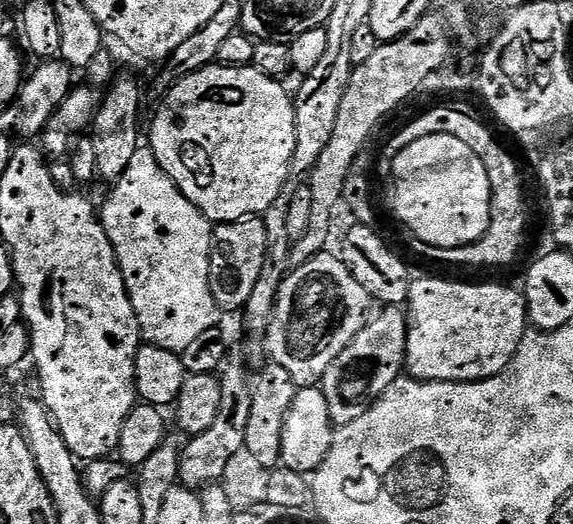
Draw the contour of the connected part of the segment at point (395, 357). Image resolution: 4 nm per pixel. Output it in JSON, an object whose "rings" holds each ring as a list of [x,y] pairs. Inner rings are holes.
{"rings":[[[384,308],[384,309],[381,309],[381,311],[382,311],[382,312],[381,312],[381,314],[380,314],[380,315],[378,315],[378,316],[377,316],[377,318],[376,318],[376,315],[375,315],[375,317],[373,317],[373,318],[372,318],[372,319],[371,319],[371,321],[369,321],[369,323],[368,323],[368,325],[367,325],[367,326],[365,326],[365,327],[364,327],[364,330],[363,330],[363,331],[362,331],[362,332],[360,332],[360,333],[359,333],[359,334],[358,334],[358,336],[357,336],[357,337],[356,337],[356,338],[355,338],[355,339],[354,339],[354,340],[353,340],[353,341],[352,341],[352,343],[350,343],[350,345],[349,345],[349,346],[347,346],[347,347],[346,347],[346,348],[345,348],[345,350],[344,350],[344,351],[343,351],[343,352],[342,352],[342,356],[340,356],[340,357],[339,357],[339,358],[338,358],[338,360],[336,360],[336,361],[335,361],[335,362],[334,362],[334,364],[333,364],[333,365],[332,365],[332,366],[331,366],[331,368],[329,368],[329,370],[328,370],[328,371],[327,371],[327,372],[325,372],[325,373],[324,373],[324,377],[323,377],[323,379],[322,379],[322,389],[323,389],[323,391],[324,391],[324,395],[325,395],[325,396],[326,396],[326,400],[327,400],[327,401],[328,401],[328,407],[329,407],[329,408],[330,408],[330,414],[331,414],[331,416],[332,416],[332,420],[333,420],[333,423],[335,423],[335,425],[336,425],[336,426],[337,426],[337,427],[341,427],[341,426],[345,426],[345,425],[346,425],[346,424],[350,424],[350,423],[351,423],[351,422],[353,422],[353,421],[354,421],[354,420],[358,420],[358,416],[362,416],[362,415],[363,415],[363,414],[365,414],[365,413],[366,413],[366,412],[367,412],[367,410],[368,410],[368,409],[369,409],[369,408],[370,408],[370,407],[371,407],[371,406],[372,406],[372,405],[373,405],[373,404],[374,404],[374,403],[376,403],[376,401],[377,401],[377,400],[378,400],[378,399],[379,399],[379,398],[380,398],[380,397],[382,397],[382,395],[383,395],[383,394],[384,394],[384,393],[385,393],[385,392],[386,392],[386,388],[390,388],[390,384],[394,384],[394,383],[395,383],[395,382],[396,382],[396,380],[397,380],[397,378],[399,378],[399,377],[401,377],[401,375],[403,375],[403,374],[404,374],[404,373],[405,373],[405,370],[406,370],[406,359],[407,359],[407,356],[408,356],[408,316],[407,316],[407,313],[405,313],[405,311],[404,311],[404,310],[403,310],[403,309],[400,309],[400,308]],[[360,370],[361,370],[361,372],[362,372],[362,373],[364,373],[364,374],[372,374],[372,375],[370,375],[370,376],[369,376],[369,378],[364,378],[364,379],[362,379],[362,380],[361,380],[361,382],[360,382]]]}

